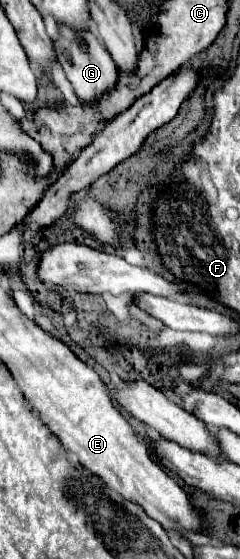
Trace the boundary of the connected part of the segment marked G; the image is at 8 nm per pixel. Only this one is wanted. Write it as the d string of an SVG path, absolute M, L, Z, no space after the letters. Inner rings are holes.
M58 26L58 38L54 40L54 46L58 46L56 56L76 92L76 96L82 102L94 102L96 96L108 92L116 84L118 70L108 54L108 50L104 50L104 44L100 42L100 38L96 34L92 34L90 30L88 30L88 34L84 34L84 42L86 42L84 50L80 50L80 46L76 46L74 38L76 38L76 34L72 34L72 30L68 30L68 26Z

